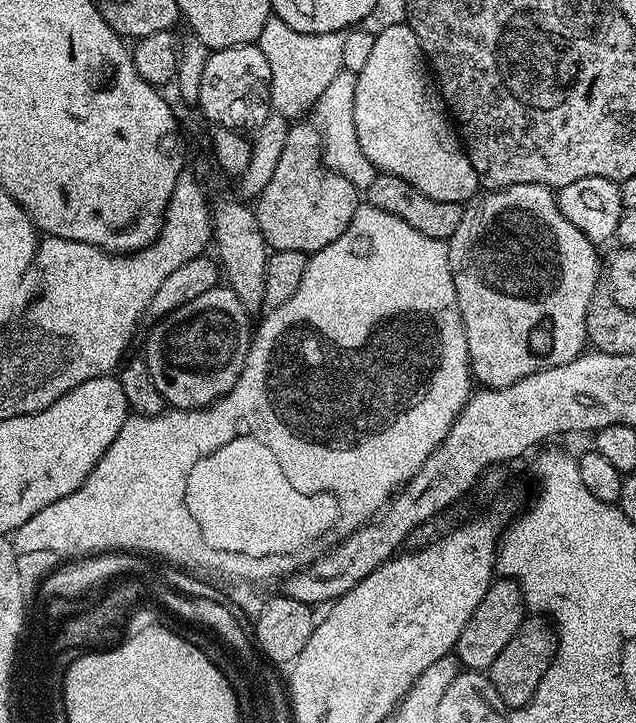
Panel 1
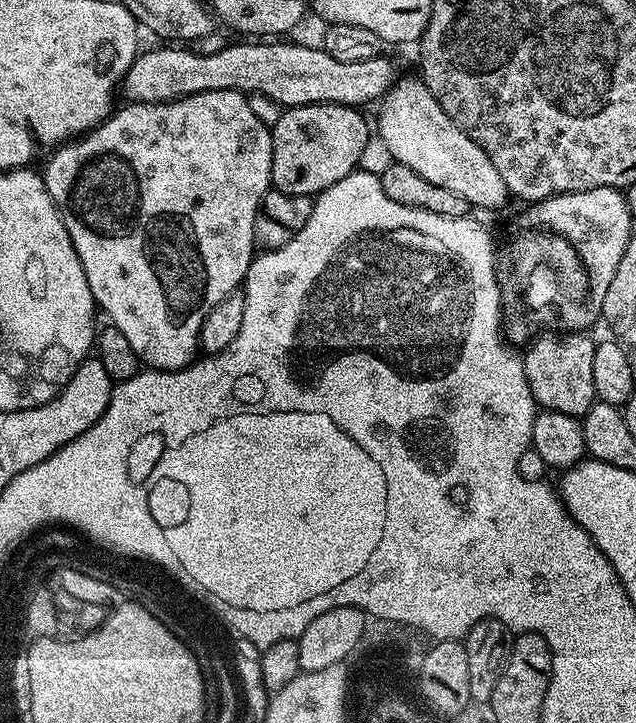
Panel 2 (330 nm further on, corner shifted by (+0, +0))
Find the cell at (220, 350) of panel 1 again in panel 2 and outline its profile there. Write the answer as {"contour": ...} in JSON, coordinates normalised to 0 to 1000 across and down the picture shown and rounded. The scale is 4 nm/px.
{"contour":[[[330,124],[303,133],[286,133],[281,138],[266,138],[263,144],[197,142],[197,149],[184,148],[167,166],[159,166],[153,177],[134,183],[131,188],[96,199],[80,212],[75,228],[66,232],[69,256],[79,274],[94,293],[97,307],[113,331],[116,346],[129,362],[135,390],[153,422],[171,437],[175,452],[198,462],[204,479],[220,492],[234,510],[255,515],[281,515],[310,497],[314,481],[314,458],[324,434],[349,418],[363,404],[373,402],[384,391],[384,382],[396,365],[399,353],[399,307],[409,292],[409,281],[425,263],[428,252],[428,185],[423,173],[399,163],[393,141],[385,129],[368,124]]]}

